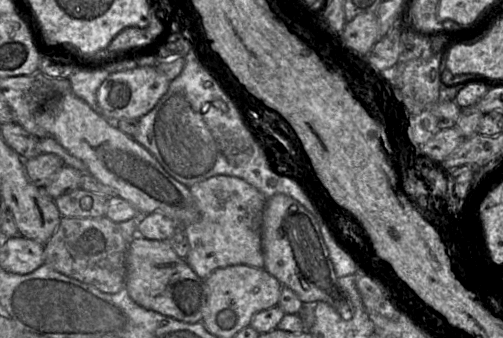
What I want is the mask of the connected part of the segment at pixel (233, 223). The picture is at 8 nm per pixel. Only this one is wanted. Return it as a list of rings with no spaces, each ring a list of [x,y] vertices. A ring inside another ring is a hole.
[[[215,175],[189,187],[199,209],[199,219],[189,225],[181,226],[189,241],[190,250],[185,258],[191,269],[205,280],[214,270],[232,265],[248,265],[264,268],[262,251],[263,214],[267,198],[245,180],[228,175]]]

